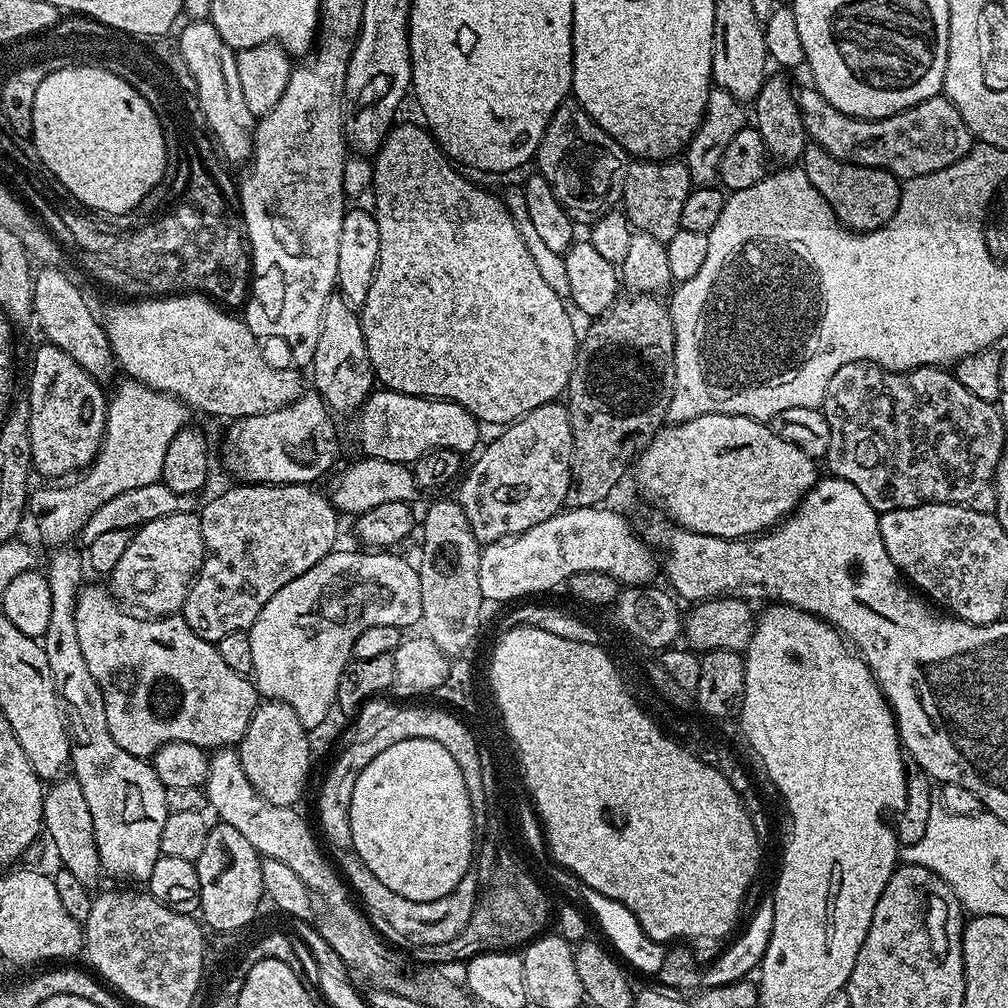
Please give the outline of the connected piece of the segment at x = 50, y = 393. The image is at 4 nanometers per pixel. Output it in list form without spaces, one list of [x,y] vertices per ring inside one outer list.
[[[47,342],[41,343],[41,348],[32,356],[32,377],[28,380],[28,413],[30,414],[30,454],[32,467],[44,478],[68,478],[88,467],[100,452],[106,430],[108,417],[108,402],[106,392],[103,392],[101,381],[96,380],[70,354],[58,350],[58,346]]]

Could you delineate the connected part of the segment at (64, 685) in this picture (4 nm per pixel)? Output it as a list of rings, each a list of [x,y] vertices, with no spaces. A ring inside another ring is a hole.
[[[52,564],[46,568],[52,597],[50,622],[46,625],[46,634],[42,637],[44,653],[46,662],[50,662],[50,674],[54,674],[54,686],[61,701],[66,705],[68,734],[72,737],[70,772],[76,777],[78,786],[82,786],[82,794],[86,797],[86,807],[89,808],[90,819],[94,822],[94,842],[98,842],[98,858],[104,867],[103,875],[113,876],[116,880],[146,882],[150,878],[150,870],[154,870],[154,862],[158,862],[161,856],[162,826],[166,826],[169,814],[166,802],[168,789],[164,787],[147,759],[122,750],[122,746],[118,746],[118,742],[110,738],[110,726],[106,726],[106,702],[102,698],[98,682],[94,682],[94,674],[90,674],[90,666],[86,666],[86,657],[82,655],[82,645],[78,642],[76,597],[79,596],[86,580],[85,565],[80,564]]]

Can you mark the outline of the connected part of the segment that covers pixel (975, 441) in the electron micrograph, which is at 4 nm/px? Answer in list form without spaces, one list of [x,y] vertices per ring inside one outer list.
[[[868,360],[846,362],[826,386],[822,411],[830,422],[827,471],[858,486],[876,513],[917,508],[923,504],[963,504],[979,512],[996,511],[996,467],[1005,455],[1006,426],[996,404],[982,402],[943,367],[891,372]]]

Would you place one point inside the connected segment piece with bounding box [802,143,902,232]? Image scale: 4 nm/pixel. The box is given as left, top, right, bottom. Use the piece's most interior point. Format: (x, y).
(863, 198)

